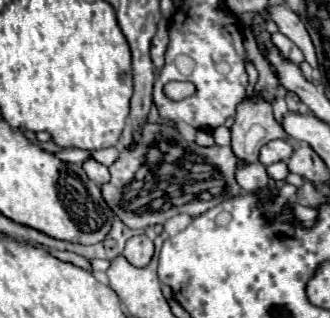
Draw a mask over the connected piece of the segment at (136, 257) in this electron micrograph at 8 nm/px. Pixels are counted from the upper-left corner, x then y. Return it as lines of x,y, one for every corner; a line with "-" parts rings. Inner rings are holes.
136,235
132,239
126,241
126,247
124,247
124,257
136,265
136,267
146,267
152,259
152,253
154,253
154,243
148,235

